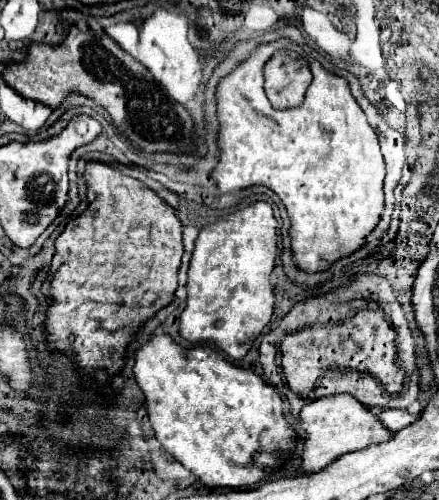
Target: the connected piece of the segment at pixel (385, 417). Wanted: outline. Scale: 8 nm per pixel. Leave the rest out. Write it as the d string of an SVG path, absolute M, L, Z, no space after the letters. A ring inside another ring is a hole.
M384 409L378 413L378 419L390 429L390 431L400 431L408 425L412 425L416 419L420 419L420 413L418 415L412 415L408 413L406 409Z

